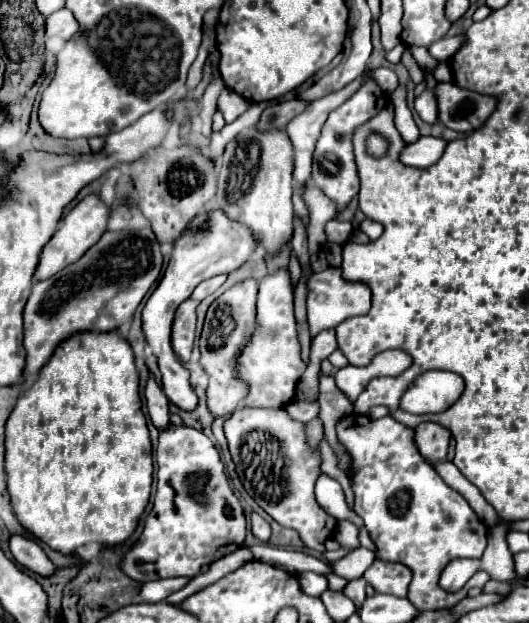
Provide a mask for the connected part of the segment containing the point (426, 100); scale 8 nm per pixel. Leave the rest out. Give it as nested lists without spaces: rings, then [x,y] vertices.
[[[425,89],[424,92],[414,100],[414,108],[428,124],[434,124],[438,120],[438,108],[434,89]]]

